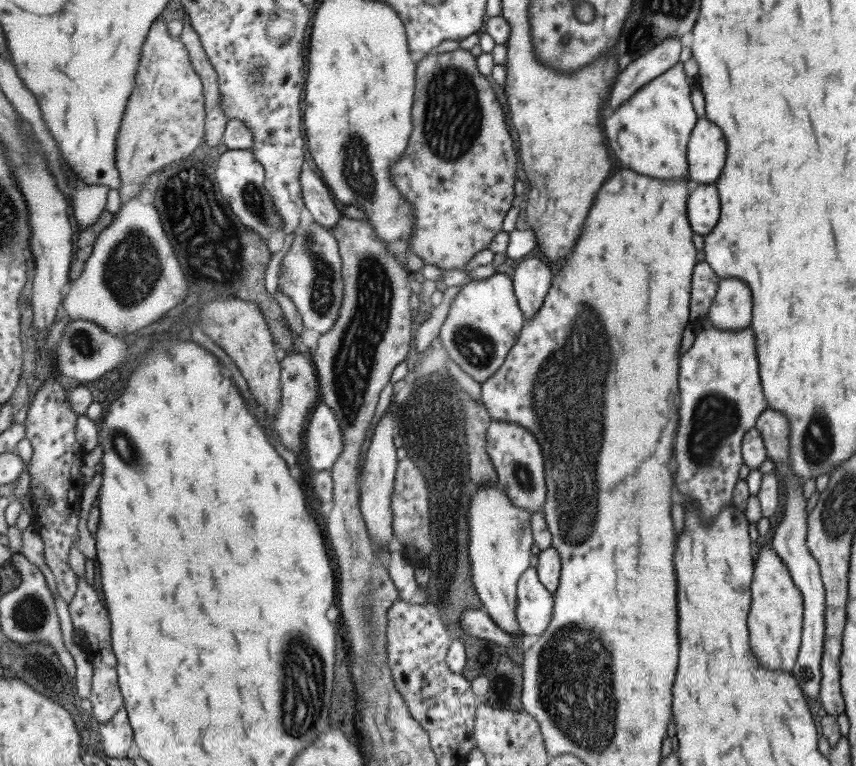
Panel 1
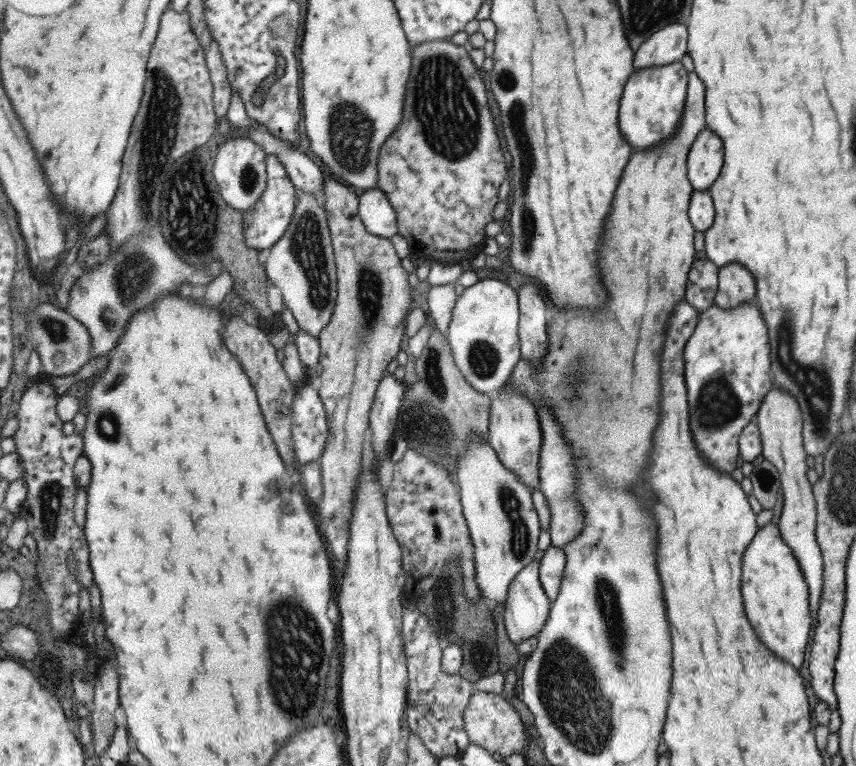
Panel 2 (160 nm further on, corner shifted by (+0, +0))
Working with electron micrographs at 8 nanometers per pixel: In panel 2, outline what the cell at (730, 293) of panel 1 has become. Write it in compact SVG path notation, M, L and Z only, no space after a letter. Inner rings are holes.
M739 263L719 267L713 305L724 311L753 303L756 286L753 276Z

